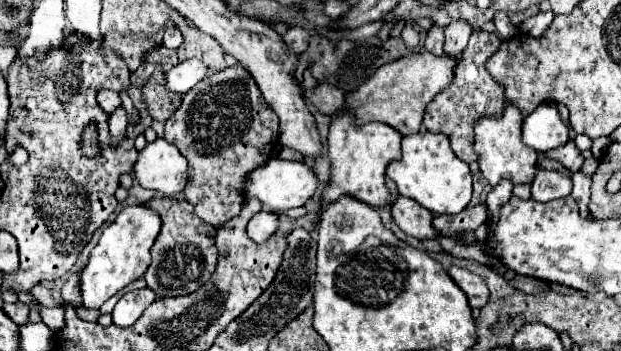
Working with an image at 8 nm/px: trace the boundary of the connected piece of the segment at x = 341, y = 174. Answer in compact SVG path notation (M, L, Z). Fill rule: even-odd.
M341 113L329 127L327 155L331 161L331 175L329 185L321 195L323 205L319 207L319 211L323 211L329 203L335 203L343 195L349 195L375 209L393 205L391 193L385 185L385 169L391 161L401 159L401 135L395 133L395 129L383 123L367 123L363 127L357 127L349 113Z

